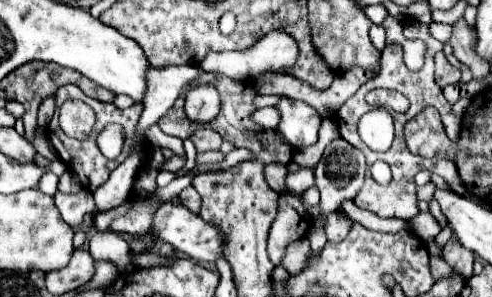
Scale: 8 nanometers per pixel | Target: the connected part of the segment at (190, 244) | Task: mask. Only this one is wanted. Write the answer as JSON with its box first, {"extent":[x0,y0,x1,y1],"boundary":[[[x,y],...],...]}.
{"extent":[150,201,222,261],"boundary":[[[172,201],[162,203],[156,209],[150,233],[156,239],[162,239],[162,241],[170,243],[176,251],[180,251],[180,253],[184,253],[184,255],[188,255],[196,261],[216,261],[222,255],[222,237],[220,237],[218,229],[204,223],[200,215],[194,215],[186,207],[182,207],[178,203],[172,203]]]}

